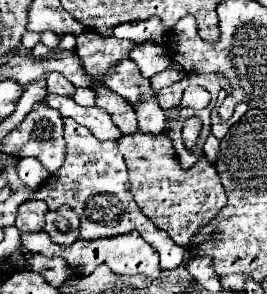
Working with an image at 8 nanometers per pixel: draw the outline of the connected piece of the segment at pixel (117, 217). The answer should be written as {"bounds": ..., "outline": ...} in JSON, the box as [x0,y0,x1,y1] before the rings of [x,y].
{"bounds":[34,119,186,269],"outline":[[[64,119],[64,139],[66,139],[66,161],[34,193],[34,199],[48,203],[50,209],[58,209],[60,205],[68,205],[70,209],[74,209],[82,221],[80,223],[82,239],[100,239],[100,237],[114,237],[138,231],[160,253],[160,267],[176,269],[182,263],[186,249],[178,247],[166,235],[166,231],[160,231],[132,199],[128,169],[122,153],[118,151],[118,143],[98,141],[86,127],[78,125],[74,119]]]}

